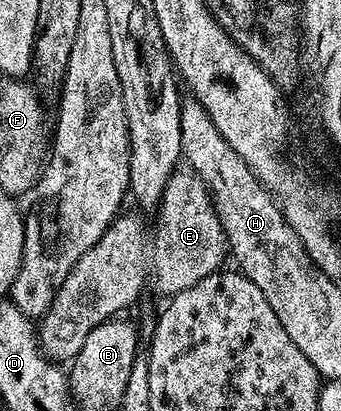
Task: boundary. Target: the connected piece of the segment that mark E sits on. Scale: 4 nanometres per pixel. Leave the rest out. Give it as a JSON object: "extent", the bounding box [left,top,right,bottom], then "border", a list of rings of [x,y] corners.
{"extent":[38,168,228,363],"border":[[[176,168],[174,175],[169,179],[154,214],[155,230],[151,233],[151,241],[147,238],[147,229],[143,226],[142,219],[126,213],[116,217],[97,244],[85,251],[81,259],[77,259],[73,271],[69,271],[65,283],[61,283],[61,287],[55,292],[49,311],[38,322],[39,344],[43,352],[56,363],[70,362],[77,355],[77,351],[81,351],[81,343],[85,343],[93,327],[97,327],[102,321],[112,320],[116,315],[122,314],[119,313],[122,309],[129,308],[138,299],[150,273],[152,283],[161,292],[174,295],[193,287],[193,283],[201,283],[201,279],[205,279],[209,274],[220,272],[222,265],[219,264],[225,259],[228,260],[226,231],[222,229],[211,193],[206,183],[190,168]]]}

